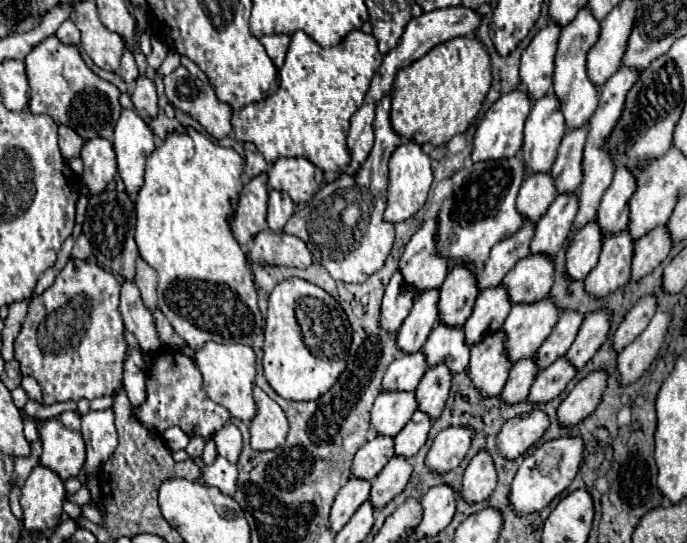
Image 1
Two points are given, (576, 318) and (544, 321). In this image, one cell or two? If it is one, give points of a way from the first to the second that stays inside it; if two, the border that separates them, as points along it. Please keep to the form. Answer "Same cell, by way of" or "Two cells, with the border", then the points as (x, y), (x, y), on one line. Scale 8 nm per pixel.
Two cells, with the border (535, 355), (542, 342), (552, 333), (556, 322), (560, 319), (561, 311)

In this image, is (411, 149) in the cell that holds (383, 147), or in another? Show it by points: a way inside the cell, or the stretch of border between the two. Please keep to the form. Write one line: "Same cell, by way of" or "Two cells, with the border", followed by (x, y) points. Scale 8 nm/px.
Two cells, with the border (395, 224), (384, 220), (383, 215), (387, 206), (390, 158), (394, 150), (404, 140)

